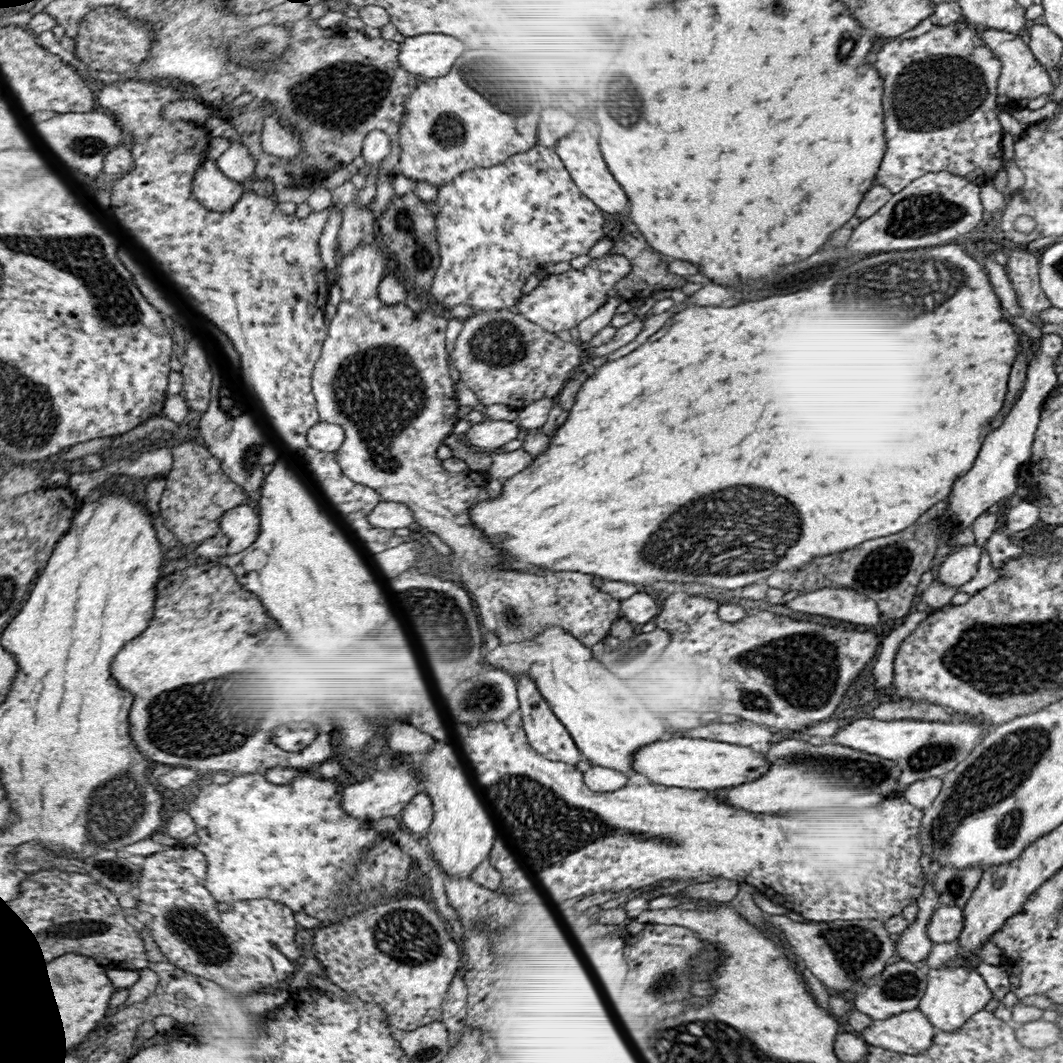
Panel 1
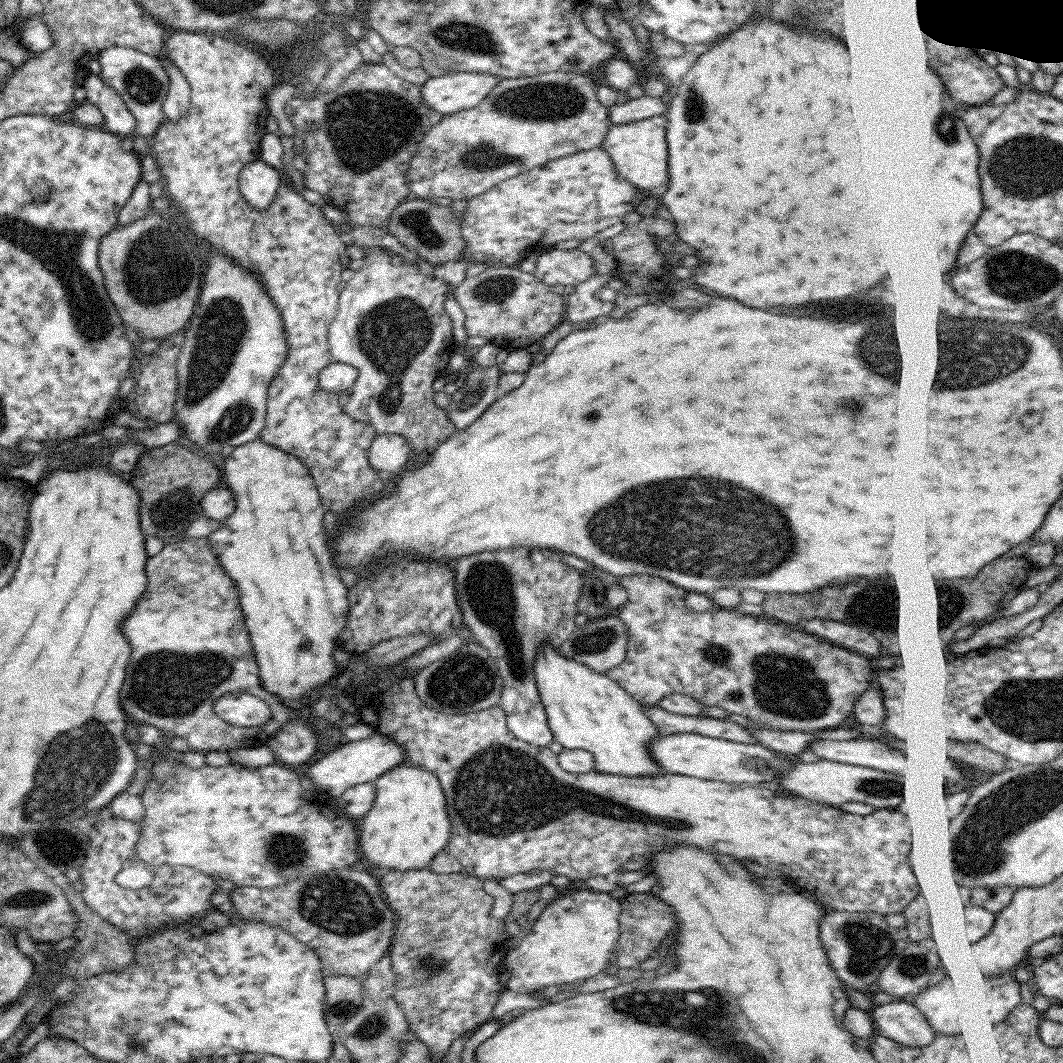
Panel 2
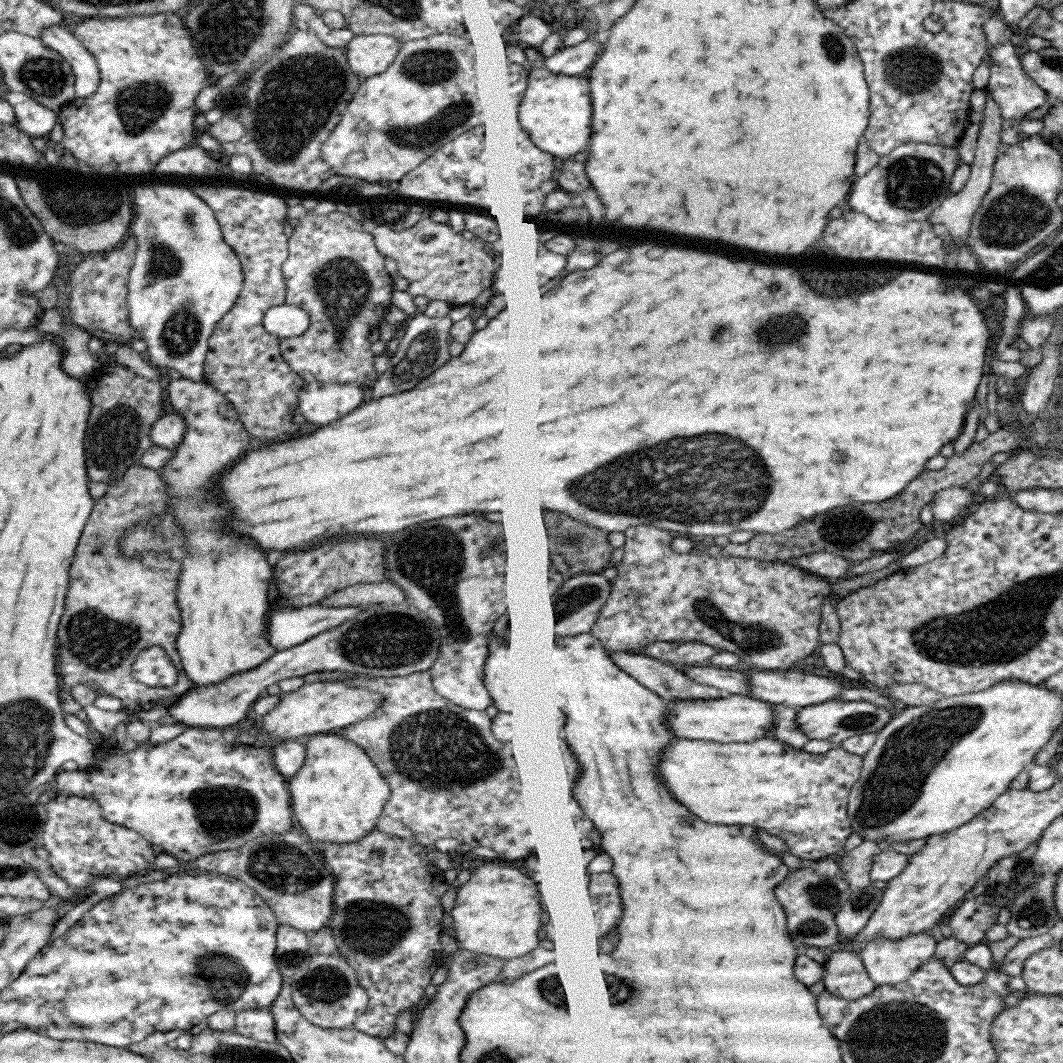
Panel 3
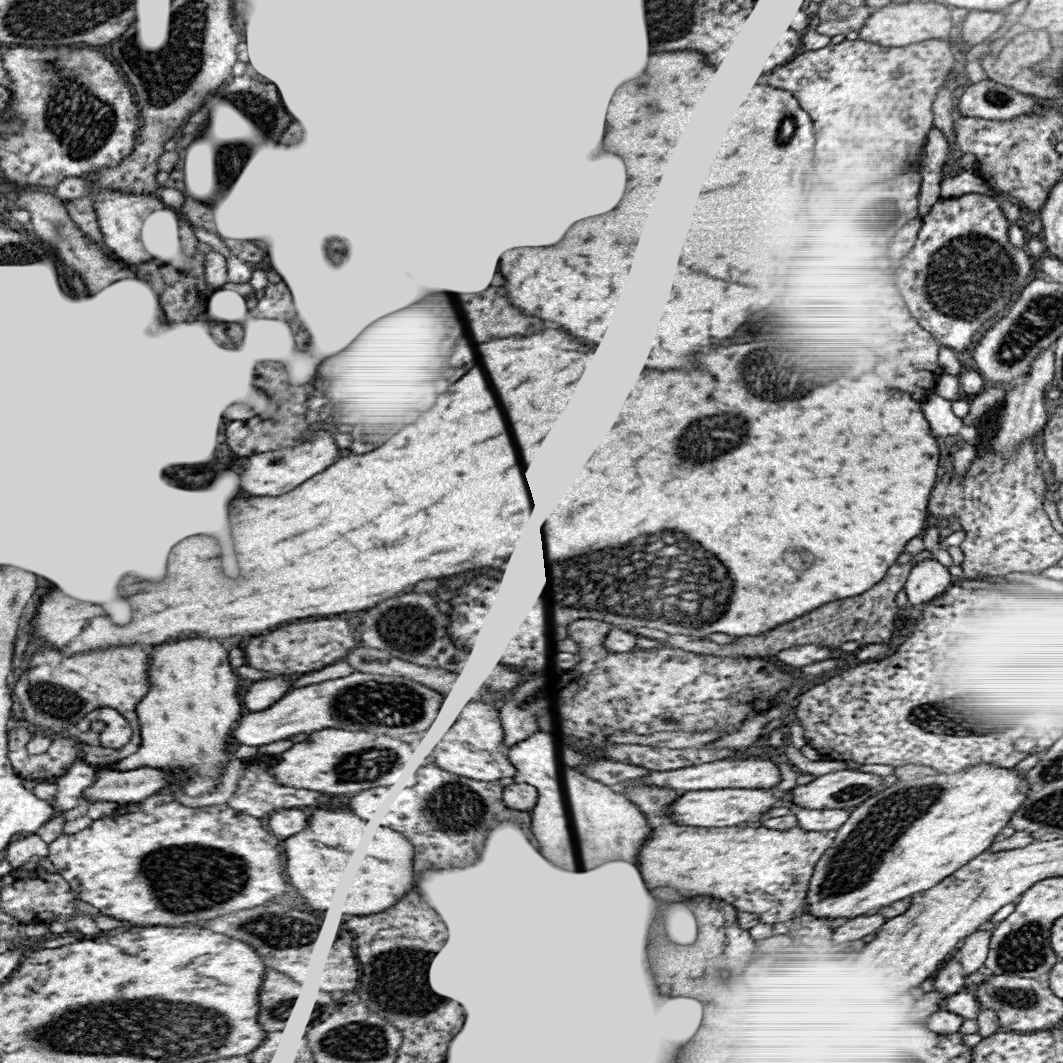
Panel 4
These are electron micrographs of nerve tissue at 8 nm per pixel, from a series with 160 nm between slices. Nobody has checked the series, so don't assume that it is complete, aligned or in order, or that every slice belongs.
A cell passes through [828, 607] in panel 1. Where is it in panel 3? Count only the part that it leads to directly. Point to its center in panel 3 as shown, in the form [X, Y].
[830, 566]

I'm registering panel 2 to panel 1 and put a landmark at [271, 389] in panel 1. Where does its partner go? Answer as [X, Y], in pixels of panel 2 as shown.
[281, 342]

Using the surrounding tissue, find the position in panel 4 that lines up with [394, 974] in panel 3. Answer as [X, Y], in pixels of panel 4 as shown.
[424, 1026]

